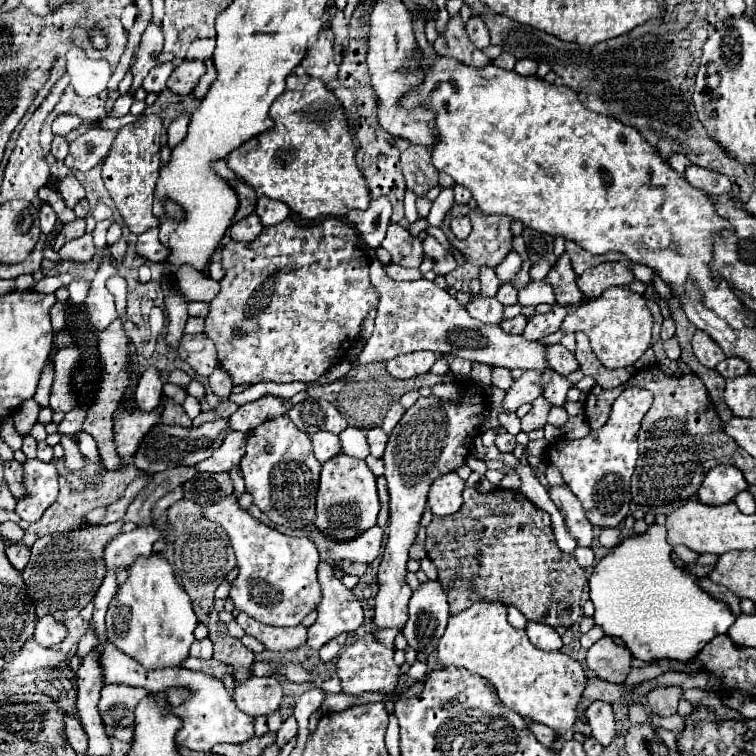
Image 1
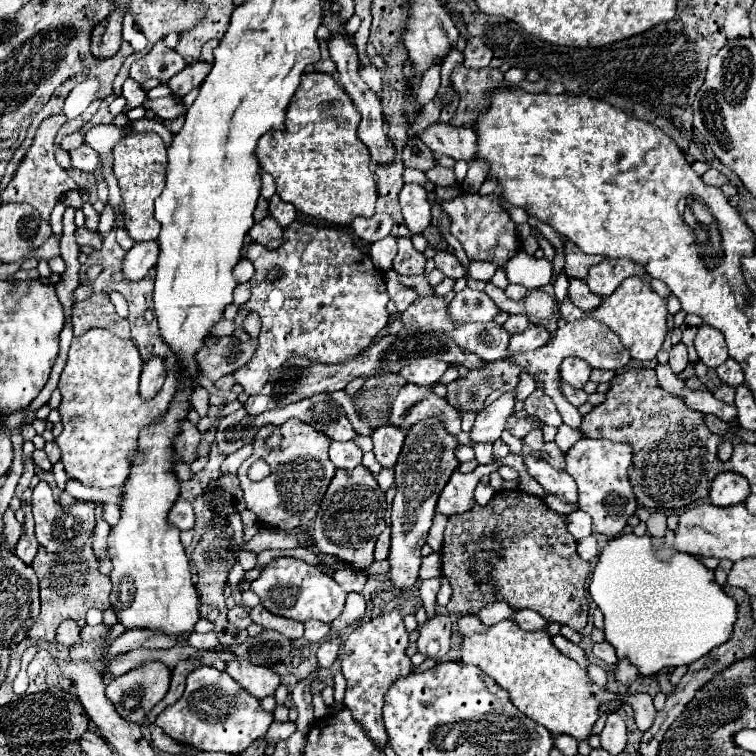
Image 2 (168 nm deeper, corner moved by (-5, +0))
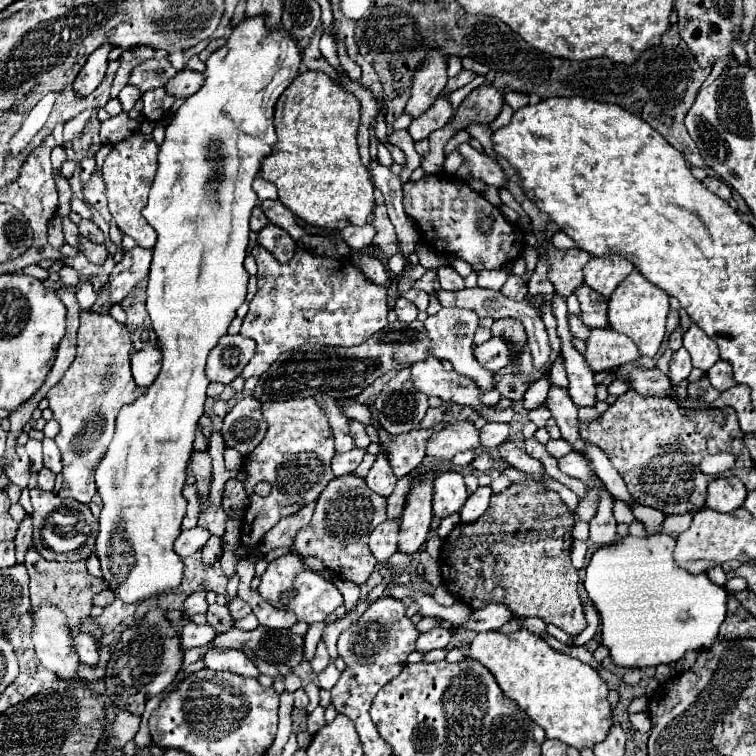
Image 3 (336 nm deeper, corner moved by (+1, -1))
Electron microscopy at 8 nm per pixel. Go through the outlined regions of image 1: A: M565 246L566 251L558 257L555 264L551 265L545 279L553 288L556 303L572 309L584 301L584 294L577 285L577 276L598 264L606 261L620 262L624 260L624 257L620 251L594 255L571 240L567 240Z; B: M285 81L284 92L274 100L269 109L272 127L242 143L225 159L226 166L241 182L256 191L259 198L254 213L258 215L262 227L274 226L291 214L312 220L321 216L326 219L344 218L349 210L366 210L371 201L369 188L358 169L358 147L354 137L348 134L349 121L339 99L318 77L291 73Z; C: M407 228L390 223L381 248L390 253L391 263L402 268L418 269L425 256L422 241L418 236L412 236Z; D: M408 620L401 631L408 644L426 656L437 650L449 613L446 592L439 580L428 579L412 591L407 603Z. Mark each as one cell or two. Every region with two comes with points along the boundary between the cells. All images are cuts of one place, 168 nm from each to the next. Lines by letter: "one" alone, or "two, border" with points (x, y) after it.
A: two, border (566, 250), (571, 267), (577, 275)
B: two, border (259, 197), (266, 195), (280, 199), (288, 206), (291, 213)
C: one
D: one

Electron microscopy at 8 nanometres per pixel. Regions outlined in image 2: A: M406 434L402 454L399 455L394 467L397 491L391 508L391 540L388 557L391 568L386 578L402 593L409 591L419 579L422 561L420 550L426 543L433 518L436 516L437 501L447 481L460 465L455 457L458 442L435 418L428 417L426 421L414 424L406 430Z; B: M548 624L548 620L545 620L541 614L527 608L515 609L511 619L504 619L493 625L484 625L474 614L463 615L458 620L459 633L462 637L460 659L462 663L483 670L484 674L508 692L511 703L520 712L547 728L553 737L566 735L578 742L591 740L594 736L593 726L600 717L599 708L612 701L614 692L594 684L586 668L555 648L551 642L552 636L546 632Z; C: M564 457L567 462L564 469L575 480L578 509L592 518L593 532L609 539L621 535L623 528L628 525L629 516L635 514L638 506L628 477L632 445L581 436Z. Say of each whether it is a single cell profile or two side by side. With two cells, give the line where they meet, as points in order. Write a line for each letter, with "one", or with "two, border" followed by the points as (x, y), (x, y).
A: one
B: two, border (509, 619), (520, 629), (528, 631), (543, 630), (545, 632)
C: one

